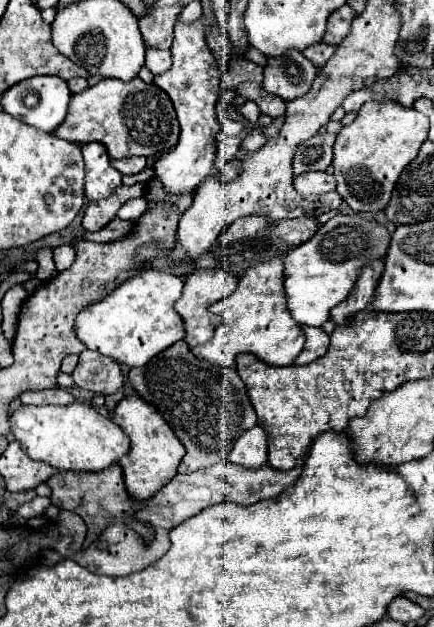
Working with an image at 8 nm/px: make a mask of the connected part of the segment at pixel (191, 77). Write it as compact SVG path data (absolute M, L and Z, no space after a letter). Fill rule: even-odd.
M201 19L193 21L191 25L183 25L177 21L171 53L173 53L173 67L167 73L155 75L155 85L161 87L173 101L173 107L177 111L177 121L181 125L181 135L175 149L171 149L169 153L161 155L155 161L153 173L155 179L165 187L165 191L169 191L171 195L185 195L185 193L193 193L205 177L215 173L217 135L221 131L215 109L221 93L219 83L223 71L217 67L217 59L213 51L207 47Z

